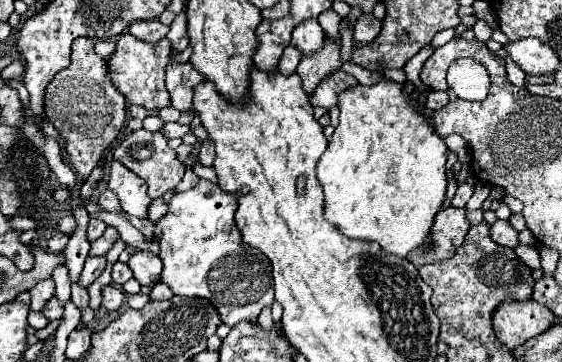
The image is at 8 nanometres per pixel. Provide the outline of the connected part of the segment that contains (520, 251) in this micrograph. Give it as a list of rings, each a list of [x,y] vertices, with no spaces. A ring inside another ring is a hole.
[[[520,245],[514,249],[516,255],[530,267],[530,269],[540,269],[540,255],[538,249],[532,245]]]

